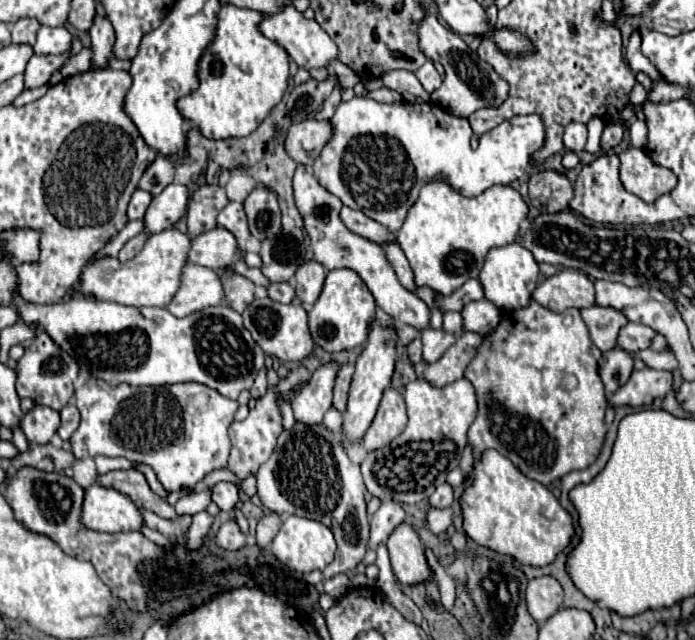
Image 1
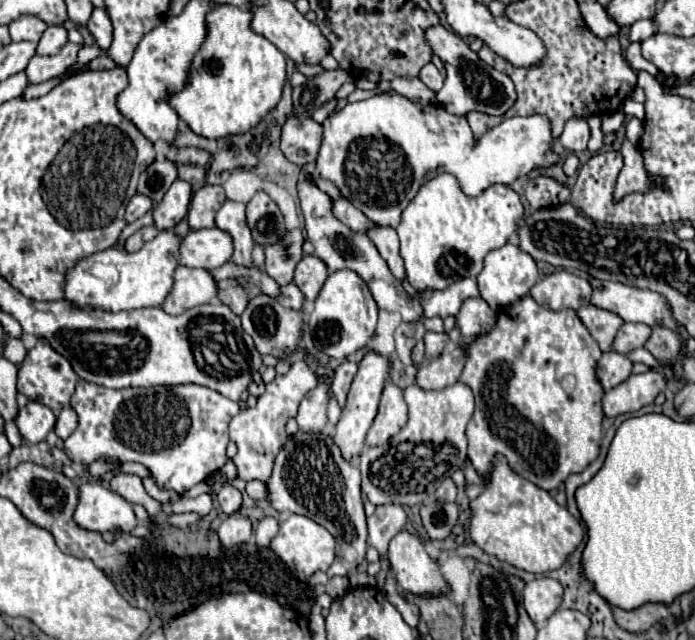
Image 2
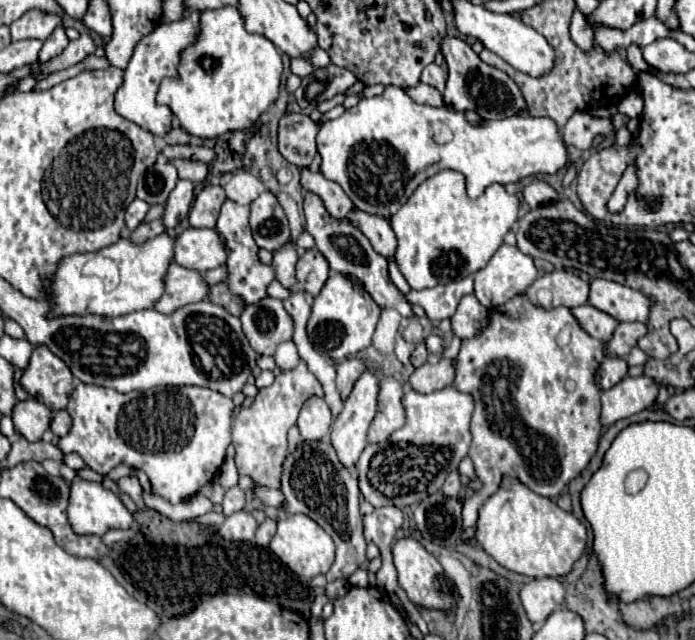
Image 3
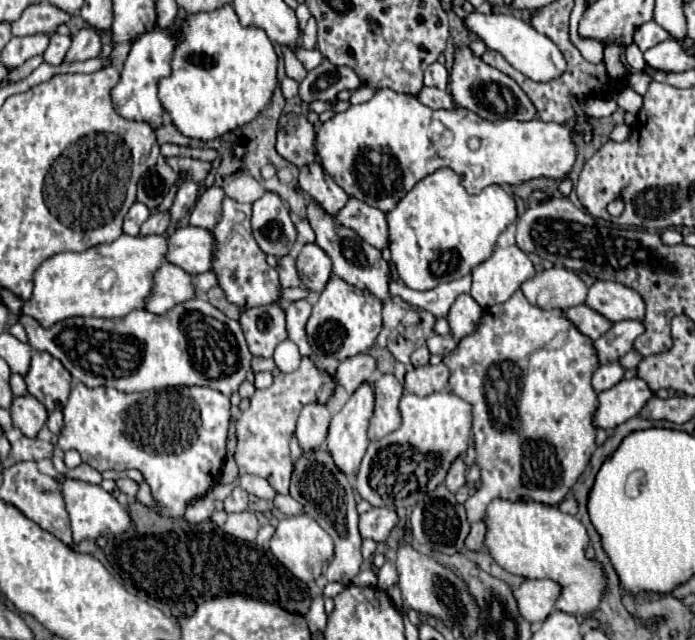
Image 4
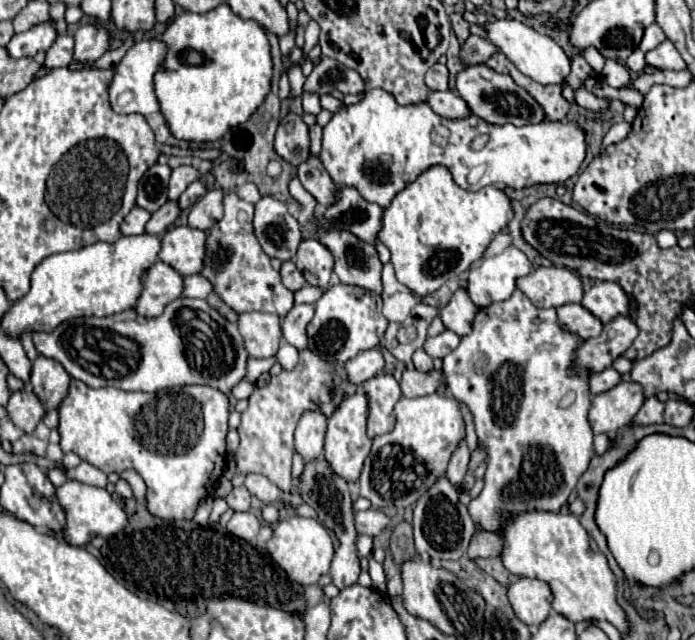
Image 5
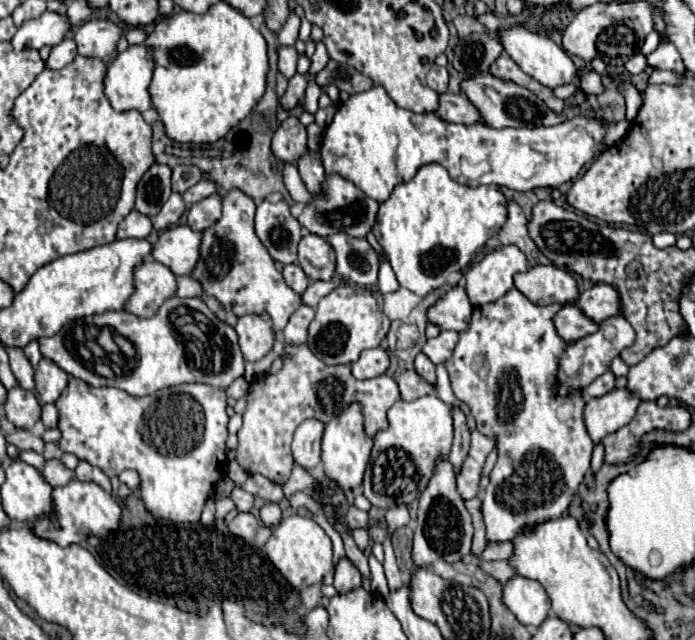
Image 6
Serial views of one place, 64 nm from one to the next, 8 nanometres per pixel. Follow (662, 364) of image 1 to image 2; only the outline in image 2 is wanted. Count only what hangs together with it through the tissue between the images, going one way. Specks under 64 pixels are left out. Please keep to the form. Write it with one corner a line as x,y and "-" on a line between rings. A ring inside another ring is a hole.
636,348
636,350
632,350
630,354
628,354
628,358
632,360
632,362
642,362
642,364
646,364
648,368
654,368
654,366
660,366
660,364
666,364
666,362
658,362
648,350
644,350
644,348

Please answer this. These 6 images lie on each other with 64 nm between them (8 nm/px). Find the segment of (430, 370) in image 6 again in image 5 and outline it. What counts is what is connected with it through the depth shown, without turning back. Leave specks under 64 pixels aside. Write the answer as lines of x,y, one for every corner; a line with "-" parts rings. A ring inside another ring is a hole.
420,348
420,350
416,350
414,366
416,366
416,370
420,370
420,372
432,372
432,368
434,368
432,358
430,358
422,348

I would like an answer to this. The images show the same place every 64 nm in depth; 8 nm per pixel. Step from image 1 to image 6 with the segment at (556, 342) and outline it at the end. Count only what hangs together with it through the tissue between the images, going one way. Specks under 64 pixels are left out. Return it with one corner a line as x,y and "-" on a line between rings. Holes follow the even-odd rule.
512,288
506,296
498,298
496,302
490,302
486,306
474,308
470,328
466,332
460,332
460,340
458,340
458,344
454,348
454,354
448,360
448,364
446,364
454,396
470,408
472,416
476,418
476,428
482,434
486,434
486,436
496,436
498,438
498,444
496,444
496,448
498,448
498,462
496,462
494,470
490,472
490,484
488,484
488,488
484,490
484,496
482,496
482,514
484,514
484,522
486,522
486,540
488,542
514,542
518,534
532,532
538,524
560,518
566,512
566,508
570,506
572,498
578,492
578,486
580,486
584,474
590,468
590,458
592,458
592,446
594,444
592,444
592,440
590,440
590,436
586,432
584,420
582,420
582,406
584,406
582,394
572,394
572,396
566,396
566,398
552,396
552,386
556,382
556,370
558,370
558,358
560,358
560,352
568,346
568,342
564,342
556,334
556,330
554,330
552,316
556,314
556,310
558,310
556,304
552,304
552,306
532,304
522,292
518,292
516,288

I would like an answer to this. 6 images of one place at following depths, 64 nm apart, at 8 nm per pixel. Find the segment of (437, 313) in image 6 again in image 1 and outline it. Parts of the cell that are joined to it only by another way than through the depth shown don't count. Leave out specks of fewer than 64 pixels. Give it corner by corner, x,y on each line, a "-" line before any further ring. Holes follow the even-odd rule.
472,300
464,306
462,310
462,318
464,318
464,332
476,332
476,334
490,334
496,324
500,322
502,312
498,310
496,314
496,306
488,300

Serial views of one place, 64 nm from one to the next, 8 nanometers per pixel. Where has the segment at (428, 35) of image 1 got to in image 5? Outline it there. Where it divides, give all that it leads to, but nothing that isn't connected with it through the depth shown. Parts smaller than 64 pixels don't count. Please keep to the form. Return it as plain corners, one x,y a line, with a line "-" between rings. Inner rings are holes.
478,64
476,68
466,68
464,72
460,72
456,76
456,90
472,108
472,112
490,124
524,126
524,124
538,124
546,120
544,108
524,88
520,88
510,76
498,74
488,66

